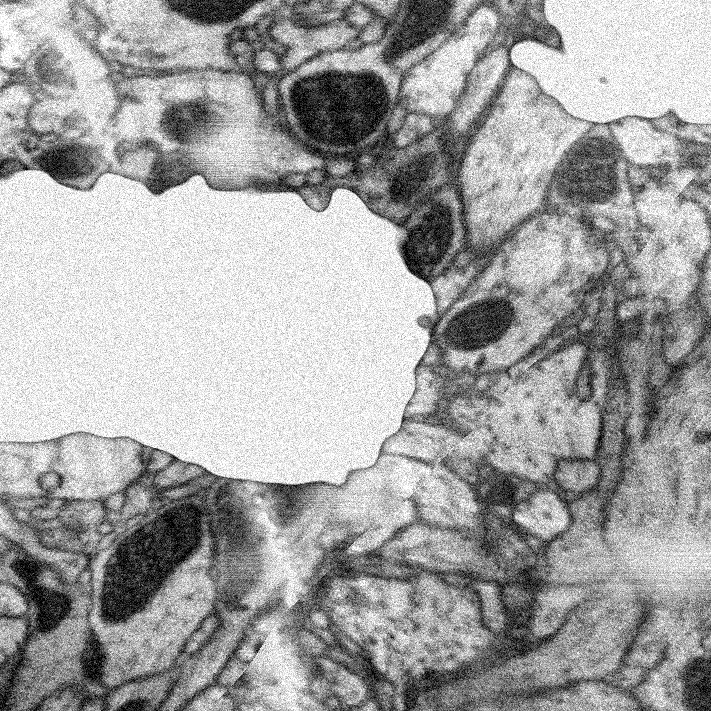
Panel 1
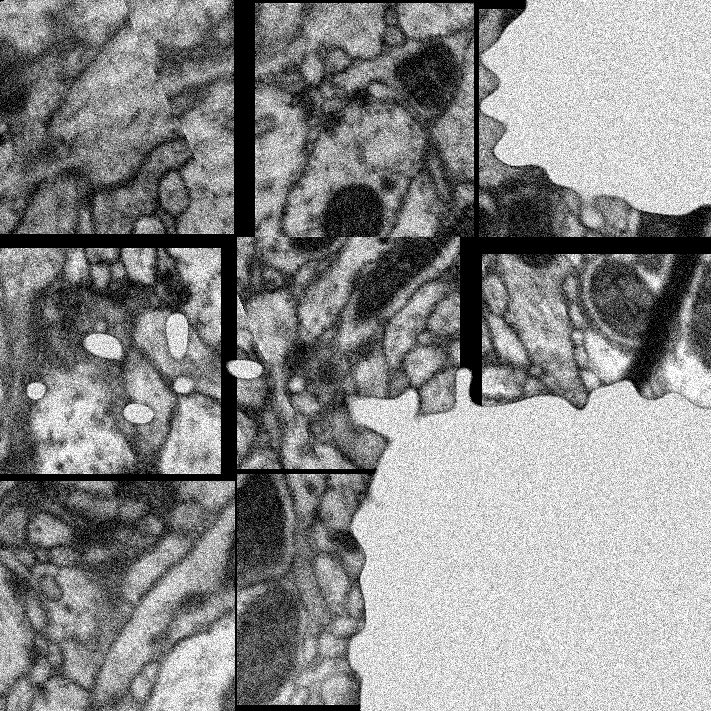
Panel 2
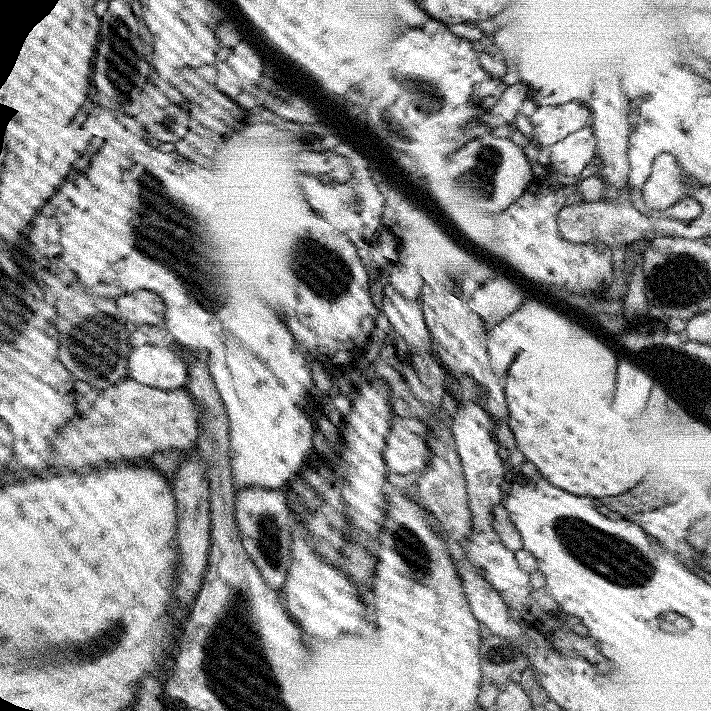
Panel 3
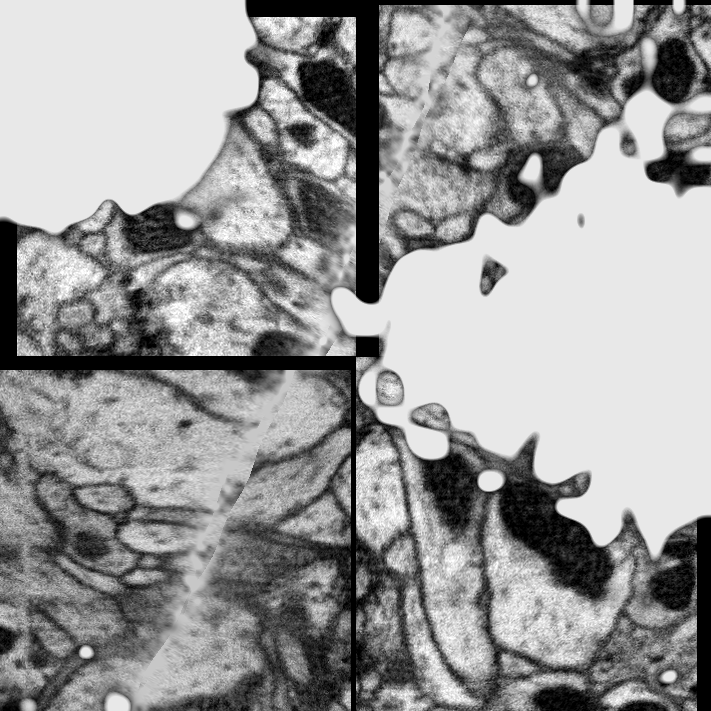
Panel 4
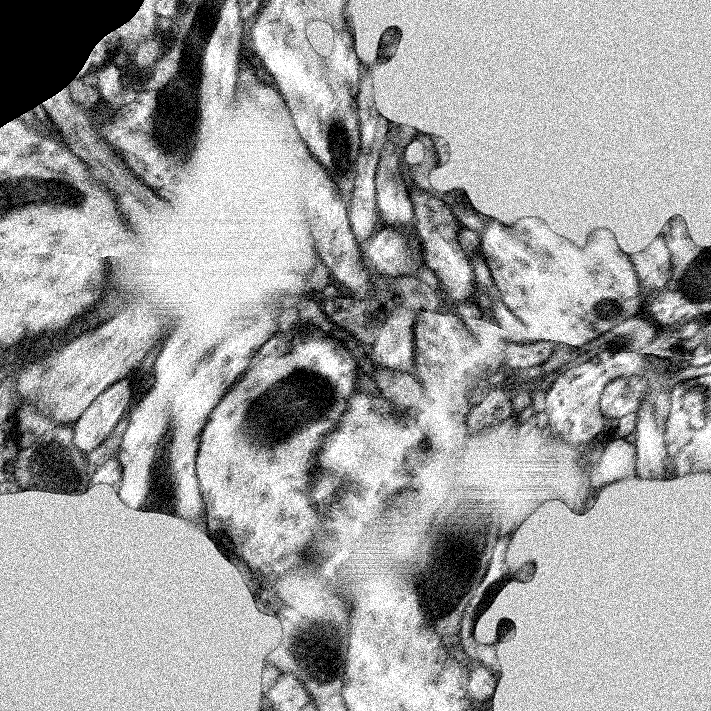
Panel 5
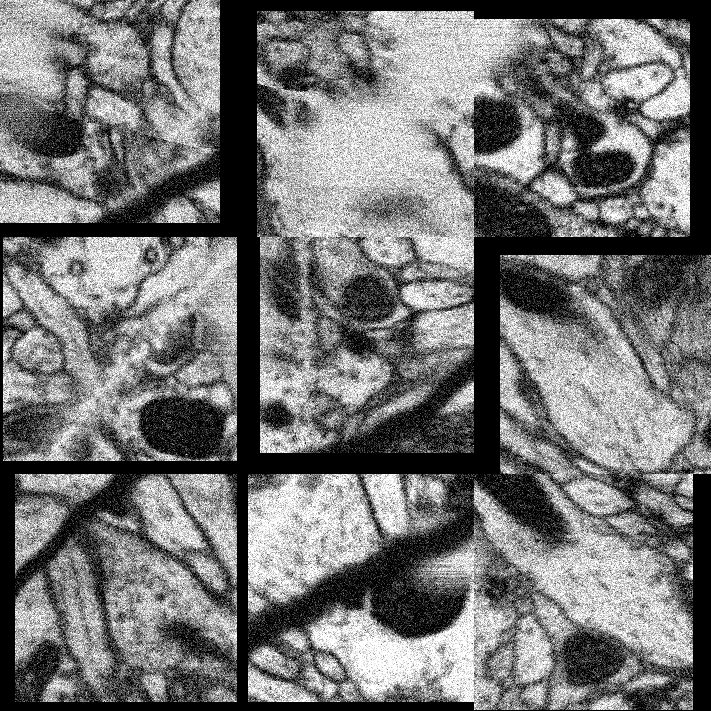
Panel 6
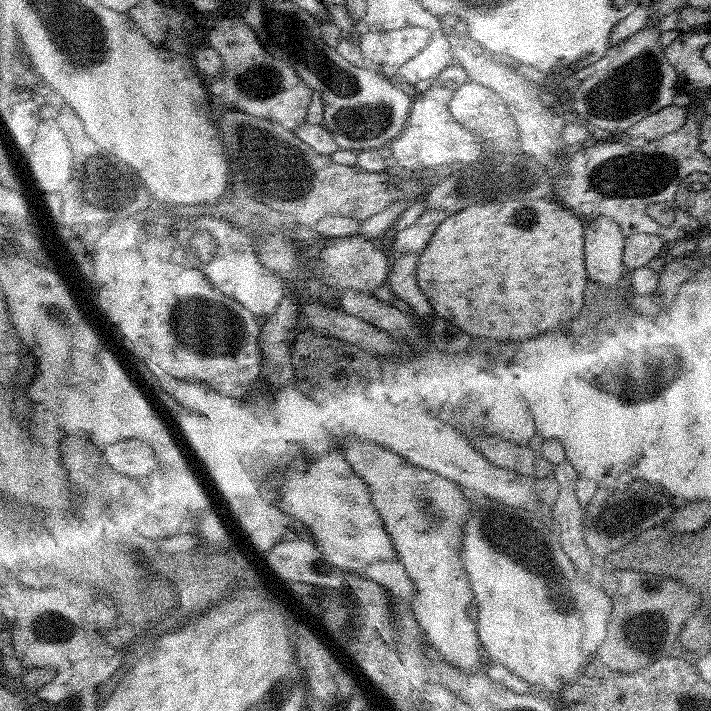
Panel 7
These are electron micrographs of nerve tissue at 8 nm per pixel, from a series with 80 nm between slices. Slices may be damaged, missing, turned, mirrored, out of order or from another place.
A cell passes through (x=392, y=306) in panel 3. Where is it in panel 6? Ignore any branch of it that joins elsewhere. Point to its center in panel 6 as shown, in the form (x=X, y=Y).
(x=103, y=105)

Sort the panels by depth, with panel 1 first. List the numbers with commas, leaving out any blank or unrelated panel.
1, 2, 4, 7, 6, 5, 3

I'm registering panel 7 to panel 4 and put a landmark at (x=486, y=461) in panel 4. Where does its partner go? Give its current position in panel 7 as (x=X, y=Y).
(x=475, y=494)

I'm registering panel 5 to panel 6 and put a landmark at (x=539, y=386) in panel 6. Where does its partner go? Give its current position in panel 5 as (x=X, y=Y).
(x=275, y=72)

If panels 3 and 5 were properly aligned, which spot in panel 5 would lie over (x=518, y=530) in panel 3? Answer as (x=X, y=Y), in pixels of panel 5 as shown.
(x=438, y=154)

